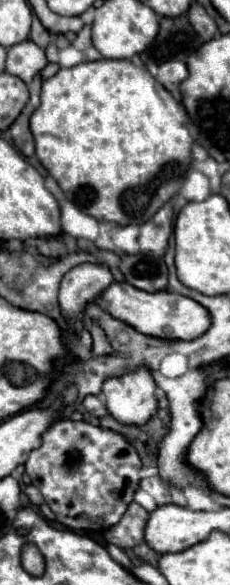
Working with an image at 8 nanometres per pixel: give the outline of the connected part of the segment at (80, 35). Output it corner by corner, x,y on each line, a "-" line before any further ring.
84,25
84,27
76,33
76,39
72,41
72,45
78,47
78,49
86,49
86,47
92,45
92,41
90,41
90,25

